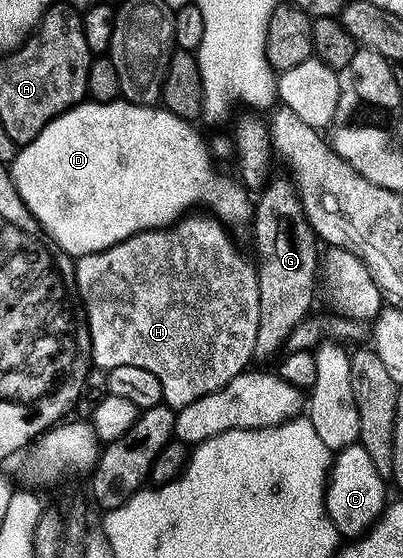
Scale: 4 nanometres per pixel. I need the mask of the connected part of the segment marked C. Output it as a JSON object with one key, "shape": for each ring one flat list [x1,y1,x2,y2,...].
{"shape":[[354,445,336,452,325,485,325,511,335,525,338,536,356,541,377,522,387,506,385,483,386,476,381,475,379,469,375,469,375,461,371,461,367,449]]}

